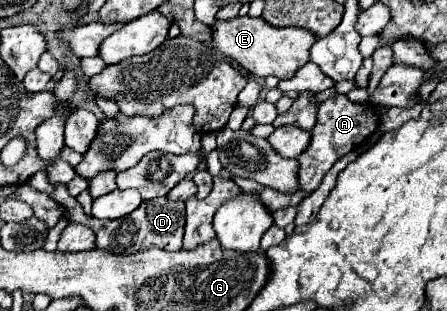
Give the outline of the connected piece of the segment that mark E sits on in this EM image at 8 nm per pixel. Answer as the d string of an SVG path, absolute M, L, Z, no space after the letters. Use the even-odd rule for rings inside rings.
M237 16L227 22L217 22L213 26L213 40L221 54L235 60L253 76L257 78L277 76L279 80L289 80L295 76L297 68L309 62L309 48L317 42L317 36L313 36L305 28L297 28L297 26L273 28L263 18Z

